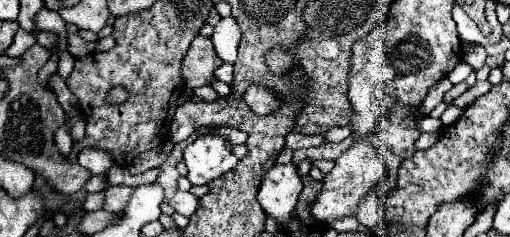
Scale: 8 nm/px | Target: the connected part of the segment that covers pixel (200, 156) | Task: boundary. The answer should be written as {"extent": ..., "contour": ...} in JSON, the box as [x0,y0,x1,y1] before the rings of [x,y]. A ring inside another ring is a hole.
{"extent":[183,133,239,185],"contour":[[[205,133],[183,149],[183,161],[189,169],[187,179],[193,185],[205,185],[215,177],[235,169],[239,159],[233,155],[233,143],[223,135]]]}

